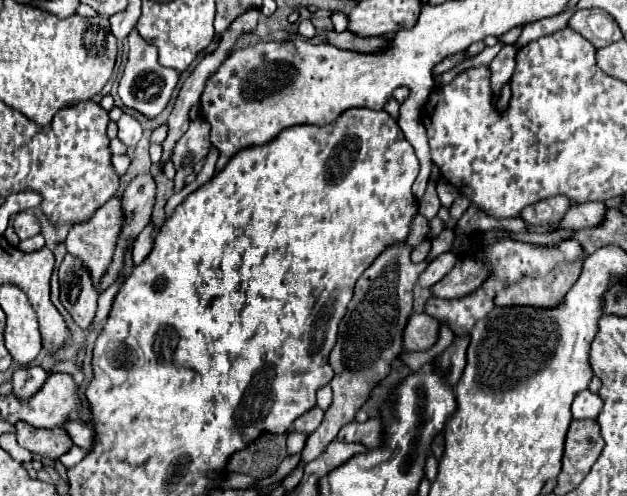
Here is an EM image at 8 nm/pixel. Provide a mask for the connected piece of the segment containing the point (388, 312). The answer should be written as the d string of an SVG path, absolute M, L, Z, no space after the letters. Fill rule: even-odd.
M418 214L414 218L408 240L382 252L356 282L354 298L350 300L348 312L338 326L338 340L334 350L330 352L330 366L336 374L330 382L334 390L334 402L324 414L322 424L308 436L302 450L302 464L308 464L316 456L320 456L336 438L340 428L354 420L360 406L370 398L372 388L388 376L392 360L402 352L402 332L412 312L412 288L422 274L416 272L416 264L410 260L410 252L426 238L428 228L428 220Z

